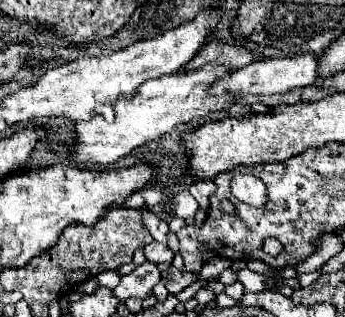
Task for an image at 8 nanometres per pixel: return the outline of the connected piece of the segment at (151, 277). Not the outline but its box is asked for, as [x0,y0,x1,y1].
[113,261,161,301]

